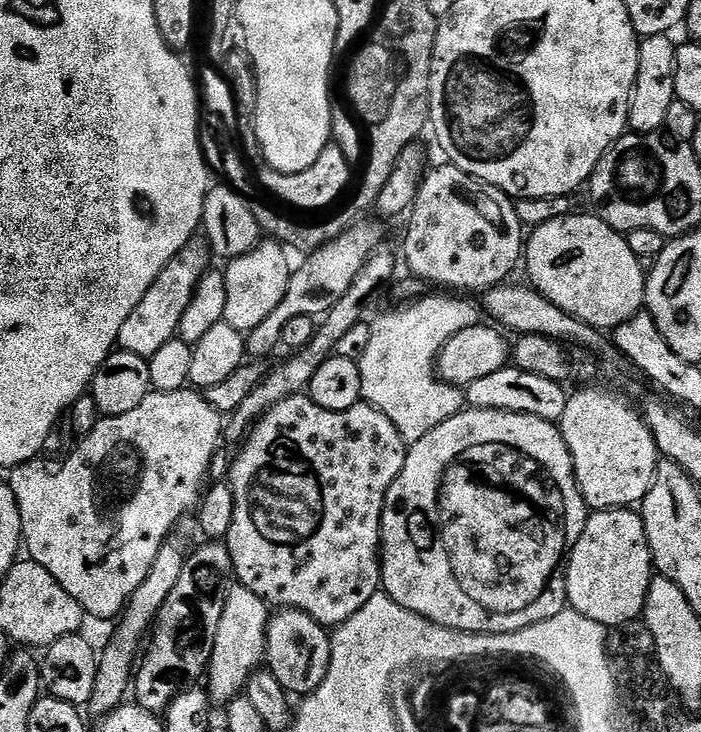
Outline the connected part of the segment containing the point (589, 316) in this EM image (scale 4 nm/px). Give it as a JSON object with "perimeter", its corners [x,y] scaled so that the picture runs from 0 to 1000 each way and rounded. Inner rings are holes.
{"perimeter":[[[812,292],[790,298],[777,306],[757,313],[745,346],[746,359],[753,359],[753,377],[757,392],[770,399],[790,418],[807,423],[819,434],[857,451],[872,451],[893,440],[920,419],[919,391],[922,387],[920,362],[899,342],[894,327],[886,318],[857,301],[854,294],[822,295]]]}

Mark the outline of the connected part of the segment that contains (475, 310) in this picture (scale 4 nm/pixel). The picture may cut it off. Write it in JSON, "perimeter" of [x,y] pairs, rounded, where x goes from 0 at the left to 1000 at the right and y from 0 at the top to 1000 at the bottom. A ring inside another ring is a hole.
{"perimeter":[[[606,402],[583,414],[571,418],[566,426],[548,426],[538,437],[529,439],[528,469],[522,471],[522,484],[511,493],[516,511],[516,546],[518,551],[529,552],[556,577],[562,577],[562,587],[573,593],[578,607],[586,609],[596,605],[619,582],[648,571],[655,563],[663,561],[665,541],[658,531],[646,525],[635,525],[626,518],[619,507],[622,488],[626,486],[631,473],[648,456],[659,456],[670,445],[686,441],[688,421],[683,414],[676,415],[675,408],[663,407],[656,402]]]}

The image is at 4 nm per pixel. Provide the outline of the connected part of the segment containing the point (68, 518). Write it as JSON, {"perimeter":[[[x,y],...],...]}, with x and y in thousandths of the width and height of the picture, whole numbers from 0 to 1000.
{"perimeter":[[[272,529],[255,530],[247,536],[218,533],[211,537],[208,544],[203,544],[203,549],[197,549],[197,555],[191,555],[191,560],[167,568],[150,568],[138,575],[138,579],[127,587],[126,597],[110,609],[108,619],[81,645],[68,645],[67,637],[60,631],[61,627],[53,626],[16,641],[14,660],[26,691],[29,731],[33,747],[37,750],[39,764],[68,780],[77,790],[77,795],[83,795],[83,801],[88,801],[88,806],[94,806],[94,811],[100,811],[100,817],[106,817],[120,829],[120,835],[127,843],[138,842],[143,847],[154,847],[158,842],[160,846],[170,843],[175,836],[184,817],[191,811],[191,806],[197,806],[197,801],[203,801],[203,795],[208,795],[208,784],[214,784],[214,773],[220,773],[220,762],[225,762],[225,751],[231,751],[235,740],[250,728],[245,725],[250,724],[251,714],[272,694],[275,698],[281,693],[288,678],[288,668],[292,665],[291,650],[294,656],[302,637],[302,627],[315,611],[322,579],[317,572],[317,566],[311,560],[305,560],[305,555],[300,555],[300,549],[292,546],[284,534],[275,533]]]}

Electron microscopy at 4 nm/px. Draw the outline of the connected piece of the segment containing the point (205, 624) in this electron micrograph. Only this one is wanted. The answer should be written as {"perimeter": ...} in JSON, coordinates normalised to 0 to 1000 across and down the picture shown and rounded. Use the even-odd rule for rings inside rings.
{"perimeter":[[[295,739],[291,740],[291,745],[282,747],[275,755],[274,753],[267,758],[264,764],[260,786],[254,790],[252,799],[248,801],[245,807],[243,809],[243,816],[237,817],[237,822],[233,824],[231,833],[227,836],[217,861],[215,872],[211,877],[211,893],[208,896],[208,902],[195,911],[190,925],[190,939],[188,939],[188,951],[193,956],[193,960],[198,963],[200,967],[208,969],[210,973],[217,973],[223,977],[231,975],[238,971],[238,967],[243,959],[252,951],[257,944],[261,944],[261,940],[272,932],[281,930],[280,928],[284,922],[285,925],[295,917],[295,910],[300,899],[300,893],[304,892],[305,883],[305,870],[311,863],[311,851],[312,846],[317,842],[317,831],[321,827],[321,811],[325,805],[325,795],[321,795],[320,791],[324,787],[328,787],[331,781],[331,764],[327,760],[327,751],[321,742],[315,739]]]}

